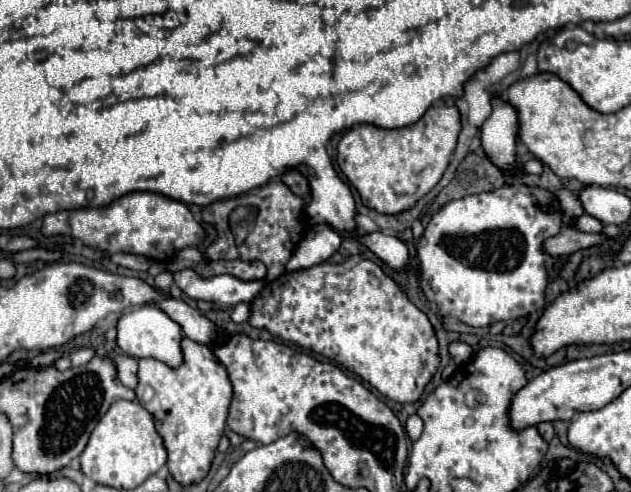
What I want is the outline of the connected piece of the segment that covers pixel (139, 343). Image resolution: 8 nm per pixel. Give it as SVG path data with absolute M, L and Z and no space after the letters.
M144 304L144 306L138 306L138 308L132 308L132 310L126 310L118 324L118 336L116 336L116 342L120 346L120 350L128 356L134 356L134 358L156 358L168 366L178 366L180 364L180 326L176 322L172 322L160 308L152 306L152 304Z

